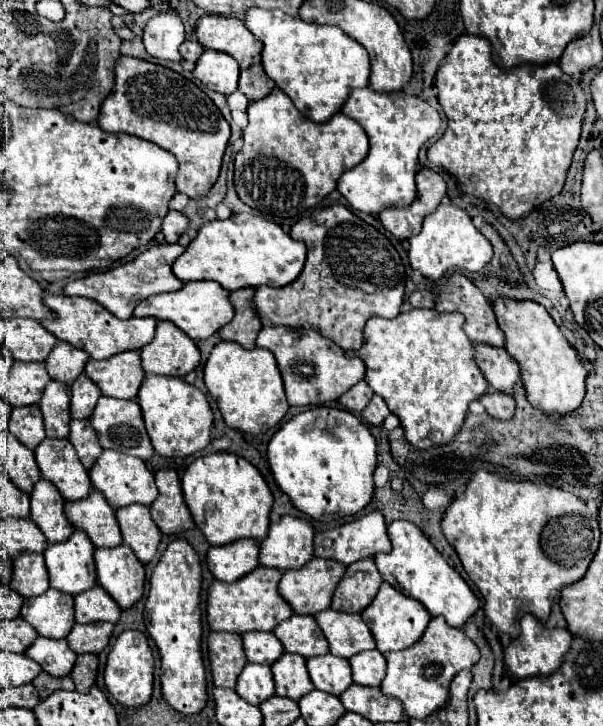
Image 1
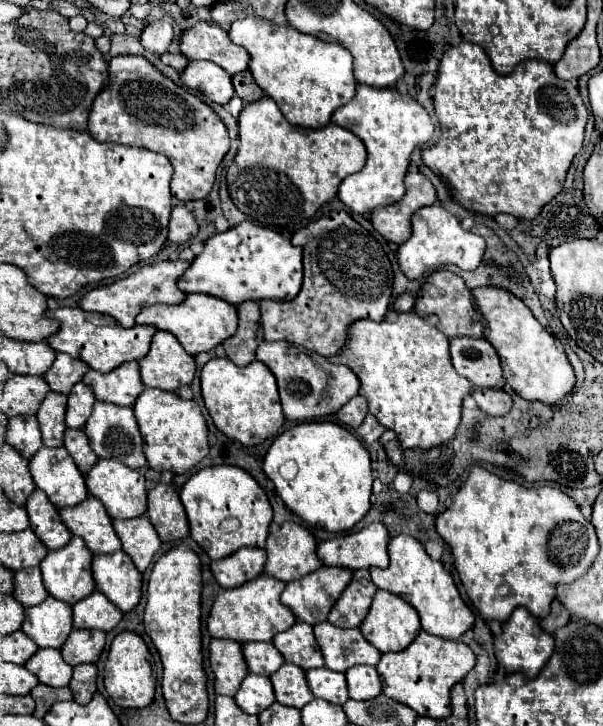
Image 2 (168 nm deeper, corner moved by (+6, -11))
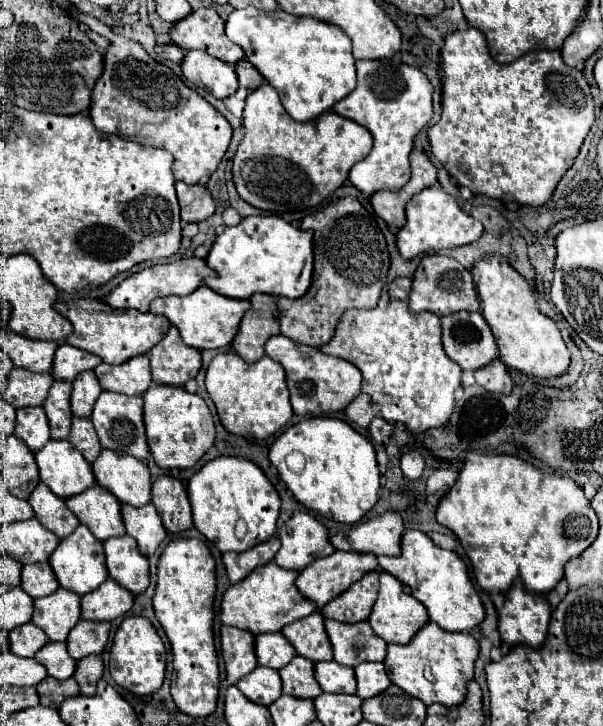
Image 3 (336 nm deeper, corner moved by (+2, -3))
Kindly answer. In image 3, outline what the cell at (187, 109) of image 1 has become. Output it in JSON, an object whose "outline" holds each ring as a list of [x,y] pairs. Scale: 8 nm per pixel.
{"outline":[[[73,7],[71,15],[87,23],[91,31],[107,37],[111,47],[105,53],[105,71],[93,87],[89,117],[97,131],[115,133],[129,141],[167,149],[173,157],[173,175],[187,185],[207,181],[231,143],[229,121],[197,91],[187,87],[169,67],[155,61],[139,43],[115,35],[111,27]]]}

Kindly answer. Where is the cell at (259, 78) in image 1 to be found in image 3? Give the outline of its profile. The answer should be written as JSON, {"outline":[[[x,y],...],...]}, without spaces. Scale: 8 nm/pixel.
{"outline":[[[241,59],[239,63],[235,63],[235,73],[239,77],[239,85],[249,91],[255,91],[257,87],[263,85],[263,77],[251,63],[247,63],[247,59]]]}

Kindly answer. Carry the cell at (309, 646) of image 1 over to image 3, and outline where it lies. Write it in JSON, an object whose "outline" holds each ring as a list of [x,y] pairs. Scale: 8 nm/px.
{"outline":[[[311,613],[299,621],[289,623],[281,631],[285,639],[295,647],[297,655],[317,663],[317,661],[331,661],[333,651],[323,627],[323,615]]]}

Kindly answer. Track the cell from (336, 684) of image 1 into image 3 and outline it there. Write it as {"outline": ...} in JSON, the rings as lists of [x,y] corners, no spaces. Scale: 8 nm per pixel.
{"outline":[[[335,661],[315,663],[315,677],[325,693],[355,693],[357,689],[353,669]]]}

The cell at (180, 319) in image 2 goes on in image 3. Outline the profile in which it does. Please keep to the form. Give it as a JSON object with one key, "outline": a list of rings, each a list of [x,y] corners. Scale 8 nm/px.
{"outline":[[[201,285],[201,287],[197,287],[197,291],[193,291],[191,295],[185,295],[185,297],[177,297],[177,295],[159,297],[151,303],[149,311],[165,315],[171,321],[171,325],[175,325],[179,329],[181,339],[189,347],[203,351],[203,349],[219,349],[219,347],[229,345],[237,333],[243,313],[249,307],[251,307],[251,303],[247,299],[223,297],[223,295],[215,293],[213,289],[209,289],[207,285]]]}

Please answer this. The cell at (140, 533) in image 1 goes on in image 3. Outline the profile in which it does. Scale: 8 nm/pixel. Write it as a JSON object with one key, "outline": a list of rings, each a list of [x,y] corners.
{"outline":[[[147,503],[143,507],[131,507],[131,505],[121,505],[121,517],[127,527],[127,535],[131,535],[137,545],[141,555],[149,557],[155,553],[159,543],[167,537],[167,531],[161,523],[161,517],[157,515],[153,503]]]}

